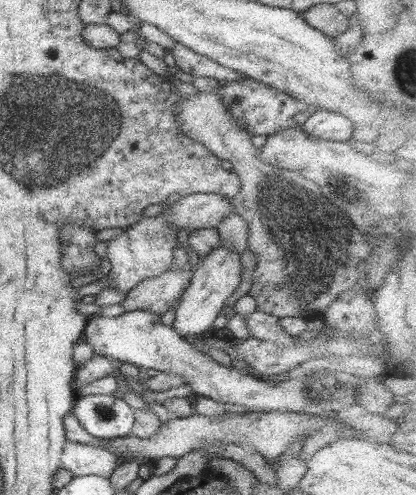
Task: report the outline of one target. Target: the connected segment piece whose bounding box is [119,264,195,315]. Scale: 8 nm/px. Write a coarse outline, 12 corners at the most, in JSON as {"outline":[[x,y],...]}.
{"outline":[[194,271],[146,279],[123,293],[128,312],[162,315],[186,292]]}

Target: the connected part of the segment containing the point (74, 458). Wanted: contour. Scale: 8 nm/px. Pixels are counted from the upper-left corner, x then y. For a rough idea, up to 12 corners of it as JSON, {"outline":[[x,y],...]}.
{"outline":[[69,441],[60,466],[74,477],[108,479],[119,468],[110,451]]}

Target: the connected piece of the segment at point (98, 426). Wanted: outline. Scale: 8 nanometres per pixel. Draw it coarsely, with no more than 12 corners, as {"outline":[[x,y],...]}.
{"outline":[[113,394],[77,396],[72,414],[104,441],[130,436],[133,408]]}

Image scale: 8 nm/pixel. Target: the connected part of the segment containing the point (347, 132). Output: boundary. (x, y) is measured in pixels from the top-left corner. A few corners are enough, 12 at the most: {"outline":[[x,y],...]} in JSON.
{"outline":[[326,110],[310,116],[302,128],[314,138],[350,140],[348,117]]}

